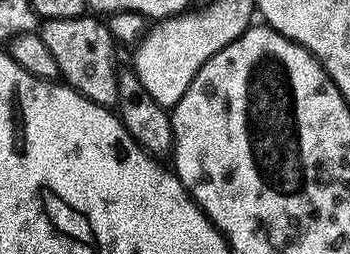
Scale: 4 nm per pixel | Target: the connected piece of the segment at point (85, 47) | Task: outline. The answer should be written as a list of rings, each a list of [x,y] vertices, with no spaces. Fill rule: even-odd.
[[[88,17],[47,20],[39,27],[38,33],[42,44],[46,44],[50,56],[54,56],[54,61],[58,64],[60,78],[94,104],[112,108],[118,100],[118,67],[116,67],[118,43],[108,31],[107,21],[99,17],[96,17],[97,19]]]

